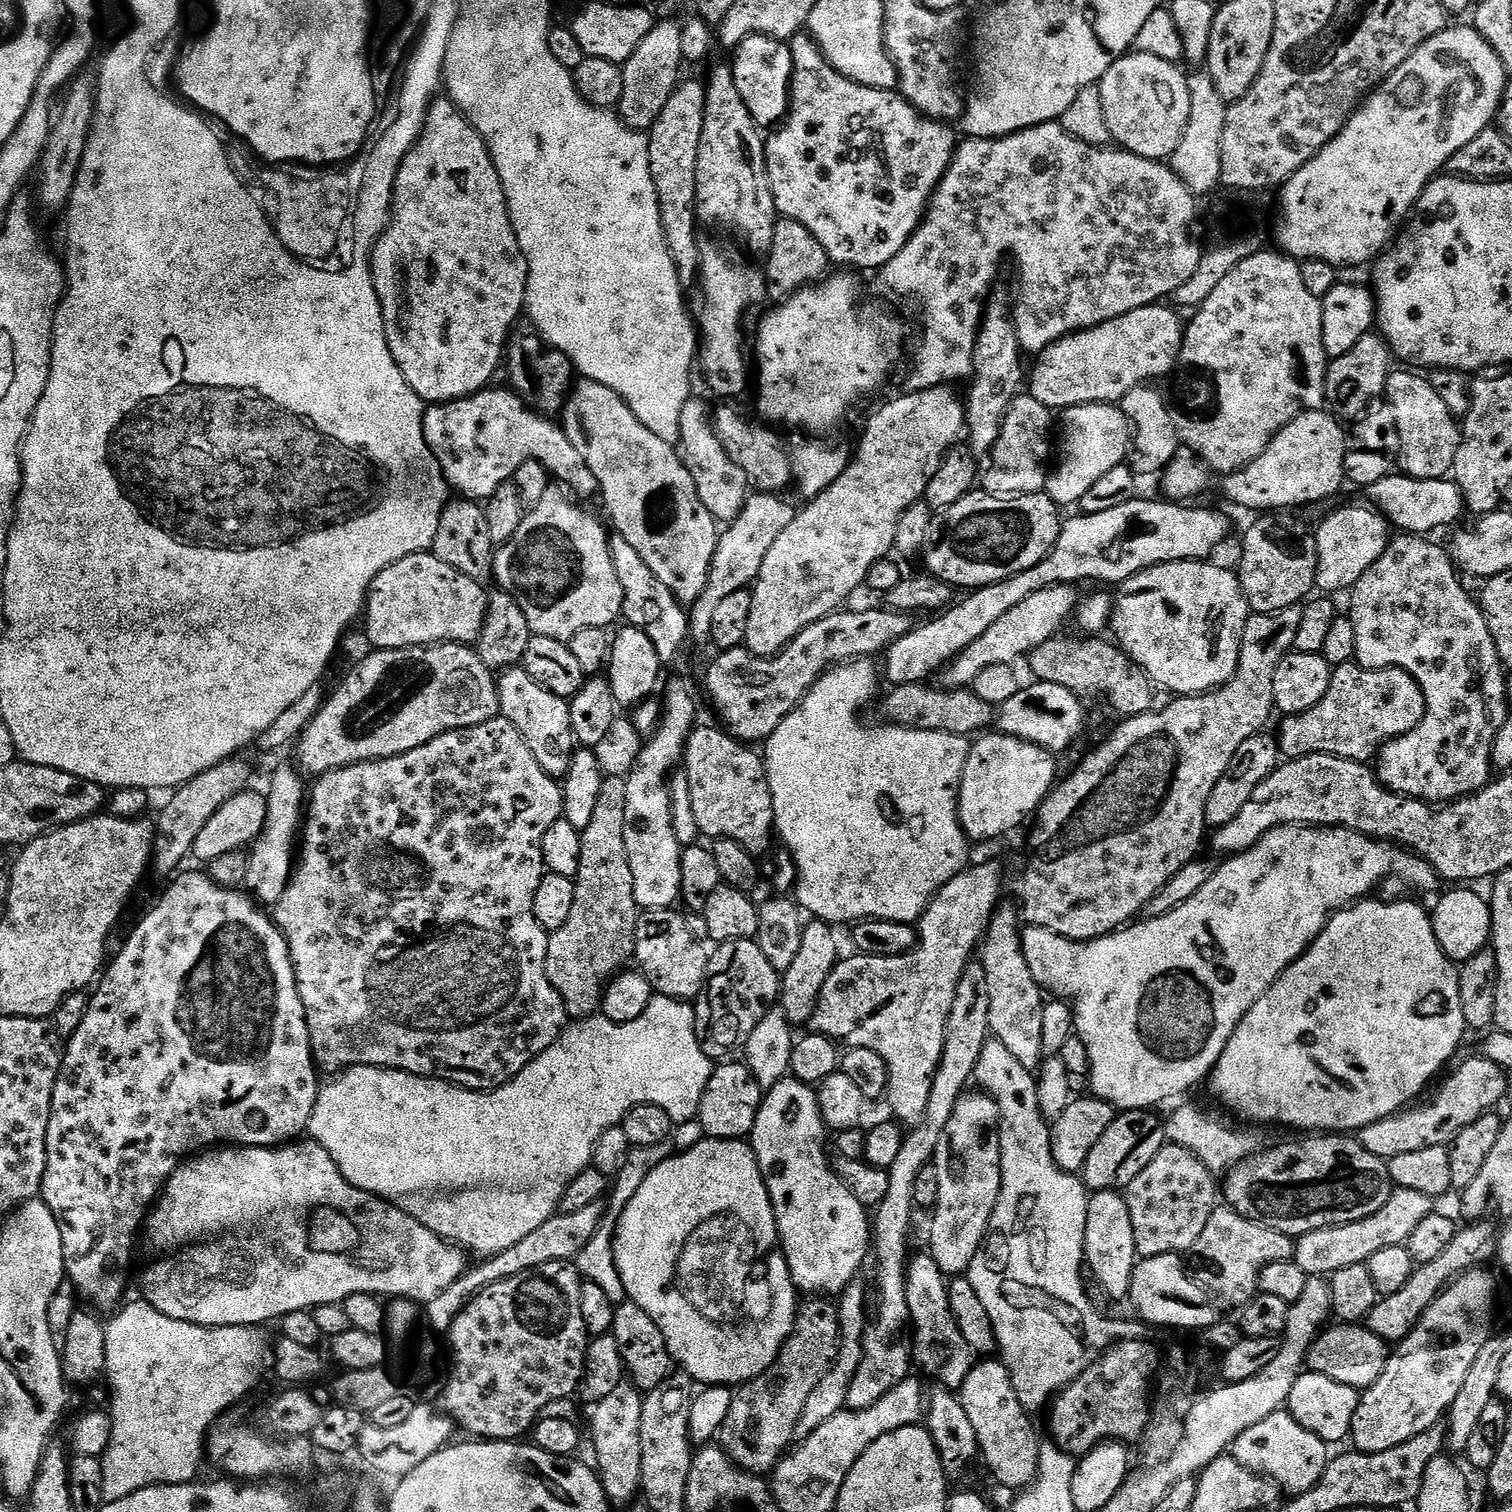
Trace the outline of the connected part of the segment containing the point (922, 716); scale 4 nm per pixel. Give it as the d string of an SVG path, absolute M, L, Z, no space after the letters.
M927 683L923 684L898 684L889 687L883 693L882 699L879 701L880 712L884 715L883 719L889 724L896 724L899 728L913 728L914 730L930 730L931 732L949 732L955 736L967 736L971 737L972 732L980 734L989 727L988 723L993 723L994 720L994 708L993 705L983 701L974 691L968 688L954 688L947 689L943 686L937 686L937 688L928 688Z

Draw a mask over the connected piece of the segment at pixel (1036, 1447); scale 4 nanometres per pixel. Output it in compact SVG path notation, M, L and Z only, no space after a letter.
M984 1358L973 1363L958 1395L974 1431L978 1433L980 1456L996 1475L997 1482L1015 1490L1027 1488L1036 1478L1042 1440L1032 1429L1032 1420L1028 1417L1031 1415L1018 1402L1007 1366L996 1358Z

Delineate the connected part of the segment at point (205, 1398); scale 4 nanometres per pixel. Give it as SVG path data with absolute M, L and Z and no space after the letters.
M143 1298L127 1304L115 1313L117 1316L112 1321L107 1321L104 1330L104 1376L112 1387L112 1436L102 1457L102 1494L105 1504L118 1502L140 1488L195 1481L196 1471L200 1468L200 1456L202 1460L206 1452L206 1437L221 1419L219 1416L259 1386L274 1356L273 1341L268 1341L263 1327L247 1324L207 1328L182 1322L178 1318L166 1318L166 1314L154 1310L154 1306L150 1306Z

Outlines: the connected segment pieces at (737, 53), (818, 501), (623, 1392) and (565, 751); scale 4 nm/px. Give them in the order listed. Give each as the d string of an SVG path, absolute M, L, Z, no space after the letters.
M748 36L734 49L731 56L734 83L742 93L746 110L750 110L750 118L754 118L756 127L761 130L775 129L788 115L792 86L791 47L773 36Z
M948 386L939 388L927 388L921 392L908 392L900 396L897 400L892 400L889 404L884 404L872 417L868 420L868 425L864 428L864 433L860 436L860 445L854 448L854 455L849 459L846 470L842 470L840 477L829 486L822 494L811 497L807 501L808 504L803 509L797 511L794 522L790 522L790 526L786 526L786 530L782 530L782 534L778 534L774 546L770 546L770 554L766 554L766 558L762 562L762 570L758 574L755 584L751 585L750 590L735 591L730 594L717 607L711 623L711 643L715 645L719 651L741 647L743 644L751 650L755 656L778 656L781 650L791 642L798 634L802 634L802 630L806 630L806 626L810 626L814 622L818 622L822 618L826 618L834 611L843 609L844 604L851 598L852 592L856 592L861 587L865 587L870 570L879 560L885 559L895 549L895 532L898 530L899 519L902 518L903 512L915 503L925 499L930 482L934 478L934 474L938 470L938 466L944 460L944 455L948 449L953 447L961 439L962 433L965 431L965 401L955 396L953 389Z
M623 1380L605 1398L593 1405L590 1428L596 1458L596 1470L609 1501L616 1506L626 1504L639 1495L642 1448L641 1424L643 1393L630 1380Z
M522 666L507 669L498 676L500 689L500 716L512 723L526 738L526 746L538 758L538 766L546 770L548 776L563 778L572 769L572 754L577 751L576 735L570 726L568 700L546 690Z

